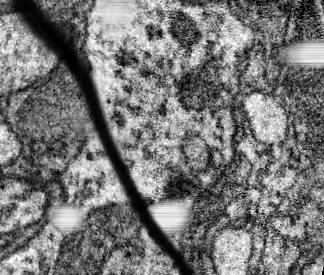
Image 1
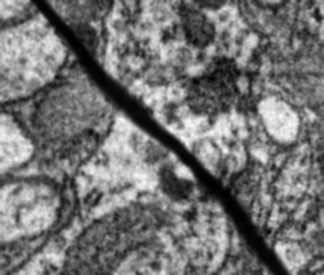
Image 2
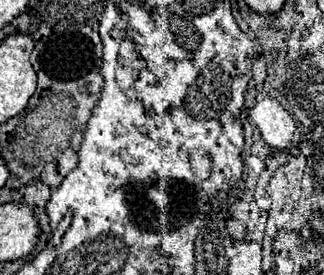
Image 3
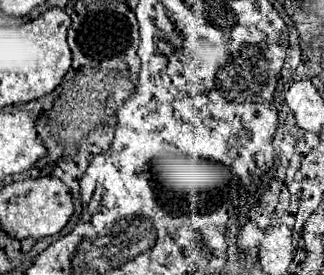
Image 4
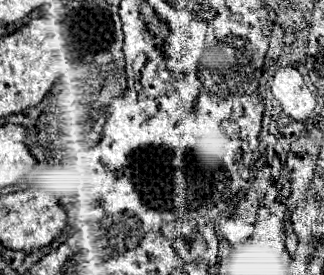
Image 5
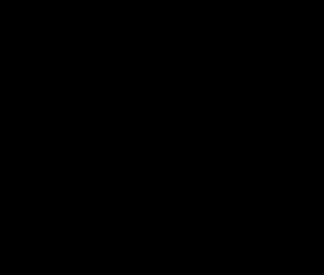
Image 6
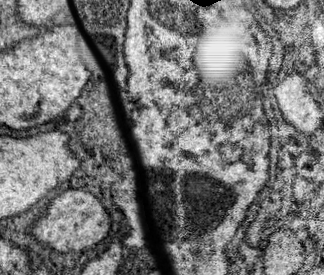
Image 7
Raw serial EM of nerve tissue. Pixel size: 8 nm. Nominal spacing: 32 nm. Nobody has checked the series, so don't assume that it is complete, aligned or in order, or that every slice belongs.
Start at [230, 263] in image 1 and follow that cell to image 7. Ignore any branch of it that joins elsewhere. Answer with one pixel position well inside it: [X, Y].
[284, 255]

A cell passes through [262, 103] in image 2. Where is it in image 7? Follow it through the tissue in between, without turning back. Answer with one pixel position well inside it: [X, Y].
[299, 109]

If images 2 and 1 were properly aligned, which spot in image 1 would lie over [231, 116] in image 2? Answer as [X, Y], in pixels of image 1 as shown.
[218, 112]

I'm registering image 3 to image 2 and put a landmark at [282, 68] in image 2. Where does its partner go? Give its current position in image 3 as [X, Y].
[276, 73]

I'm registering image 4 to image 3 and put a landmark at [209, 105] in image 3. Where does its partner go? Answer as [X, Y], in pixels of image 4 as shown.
[243, 88]

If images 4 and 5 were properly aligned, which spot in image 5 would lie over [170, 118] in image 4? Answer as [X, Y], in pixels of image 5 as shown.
[155, 113]

